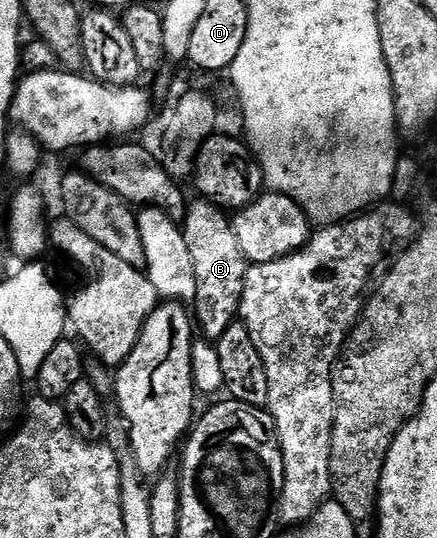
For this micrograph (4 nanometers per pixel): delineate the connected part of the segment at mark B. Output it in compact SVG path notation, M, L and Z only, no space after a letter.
M191 200L180 228L184 235L184 243L188 243L188 251L192 255L196 271L196 308L198 308L198 313L196 309L196 325L201 336L214 343L220 335L224 335L224 331L228 331L230 325L239 320L248 262L240 251L240 243L236 243L236 231L227 210L218 208L211 201Z

